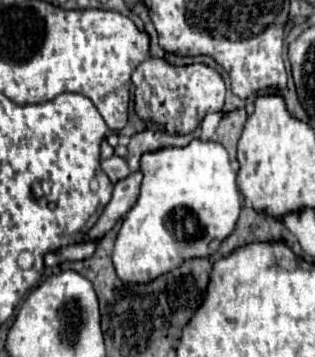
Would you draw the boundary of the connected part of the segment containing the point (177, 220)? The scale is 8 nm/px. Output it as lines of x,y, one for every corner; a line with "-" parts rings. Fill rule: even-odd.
195,139
189,143
189,147
183,149
169,147
157,153
145,153
141,159
141,171
141,195
135,207
125,215
113,249
113,267
123,283
149,283
193,257
215,255
223,239
227,239
235,229
243,207
235,185
237,173
231,169
229,155
221,143

